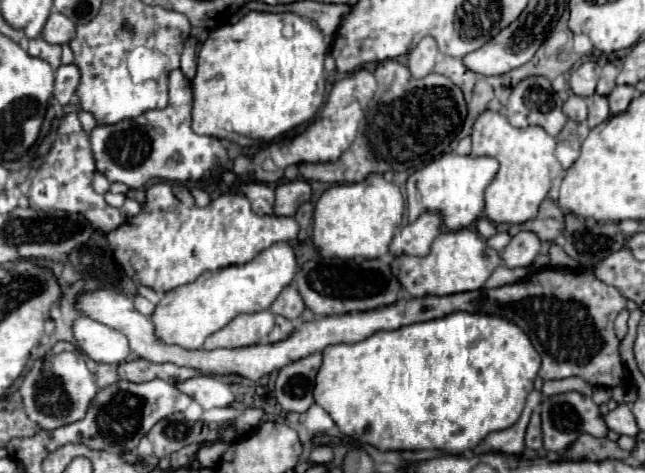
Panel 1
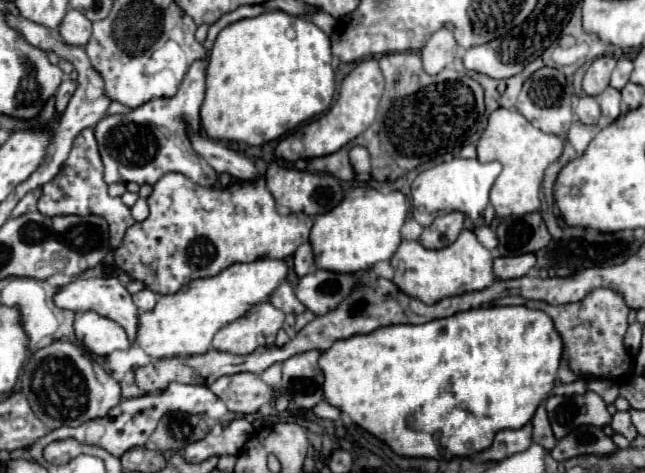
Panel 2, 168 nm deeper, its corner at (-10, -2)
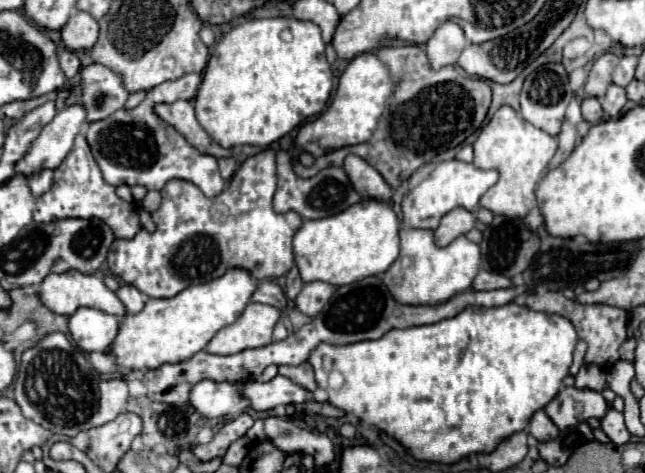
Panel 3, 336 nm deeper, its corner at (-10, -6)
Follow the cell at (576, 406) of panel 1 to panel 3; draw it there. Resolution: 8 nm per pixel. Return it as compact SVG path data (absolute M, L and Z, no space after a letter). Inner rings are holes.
M576 386L562 388L558 396L544 408L560 430L584 422L588 418L602 418L608 410L604 396L596 390L580 390Z

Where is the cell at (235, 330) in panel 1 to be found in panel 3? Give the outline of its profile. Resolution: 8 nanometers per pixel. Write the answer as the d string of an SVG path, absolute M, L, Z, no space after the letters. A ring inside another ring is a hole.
M250 302L240 318L218 330L208 342L210 354L236 354L246 348L258 348L272 342L274 324L280 320L280 310L268 304Z

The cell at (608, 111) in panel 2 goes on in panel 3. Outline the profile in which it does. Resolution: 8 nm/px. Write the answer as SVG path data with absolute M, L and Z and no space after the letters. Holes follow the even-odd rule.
M610 84L606 96L604 96L600 102L602 102L604 112L606 112L610 118L618 118L620 112L622 112L622 108L624 108L624 104L628 102L628 98L626 98L626 90L624 90L622 86Z

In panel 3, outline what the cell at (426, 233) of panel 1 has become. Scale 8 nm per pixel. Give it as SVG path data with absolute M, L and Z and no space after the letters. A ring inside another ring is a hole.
M454 208L440 220L440 226L434 230L434 238L438 246L448 246L458 236L472 230L476 224L476 216L466 208Z

